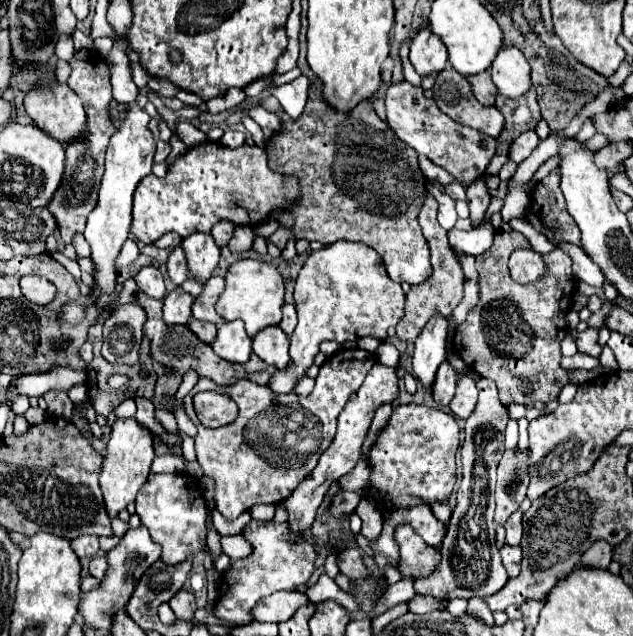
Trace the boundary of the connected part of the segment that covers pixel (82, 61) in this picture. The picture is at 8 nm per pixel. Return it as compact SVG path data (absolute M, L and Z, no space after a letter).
M75 52L71 64L71 76L67 80L67 86L81 98L85 112L87 112L87 124L89 124L89 134L83 140L77 140L73 144L67 144L67 158L65 158L65 174L63 182L57 188L53 200L49 202L49 212L57 218L59 232L65 244L73 242L73 236L77 232L85 230L85 220L89 212L97 204L97 184L101 182L103 176L103 162L105 162L105 150L109 144L111 134L115 132L115 126L111 124L107 116L107 108L111 102L111 84L109 84L109 66L107 62L97 54L97 52Z

